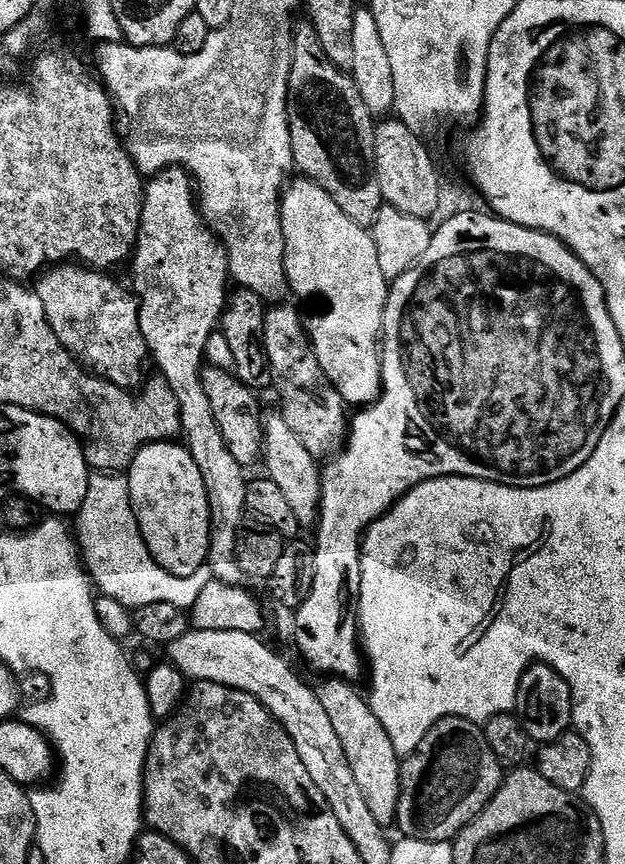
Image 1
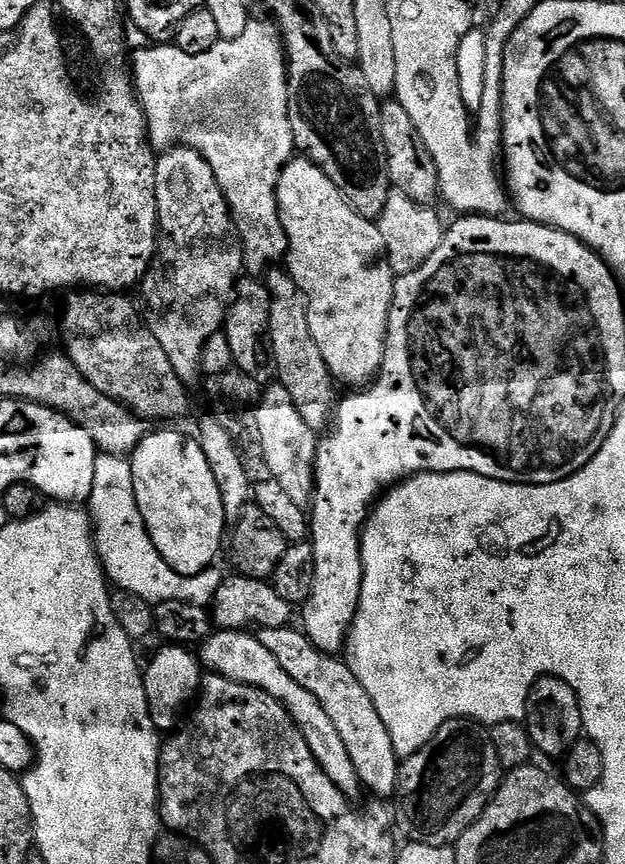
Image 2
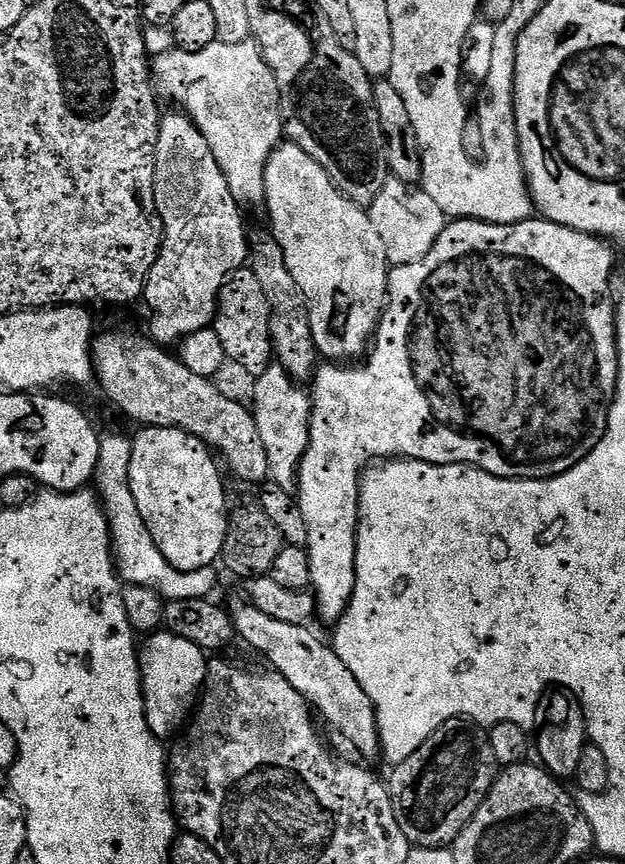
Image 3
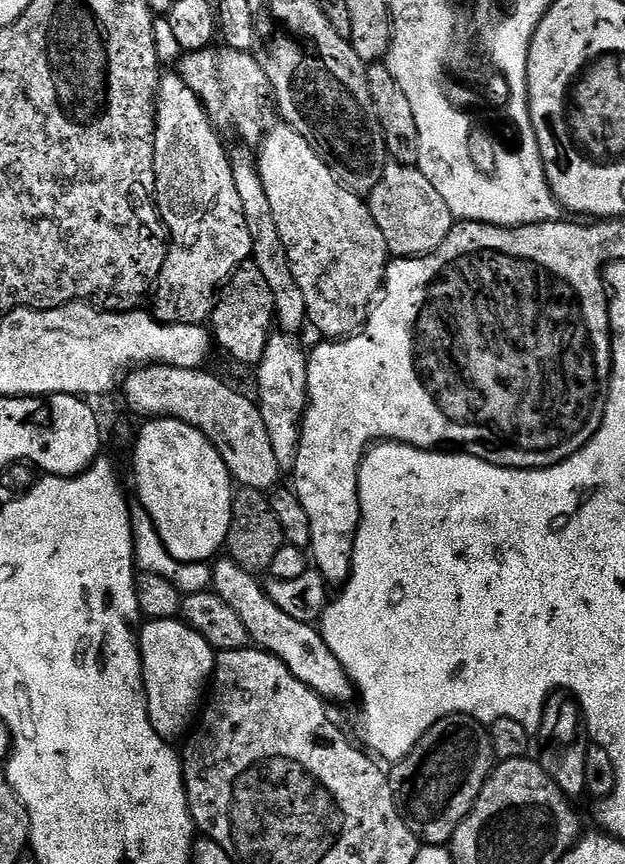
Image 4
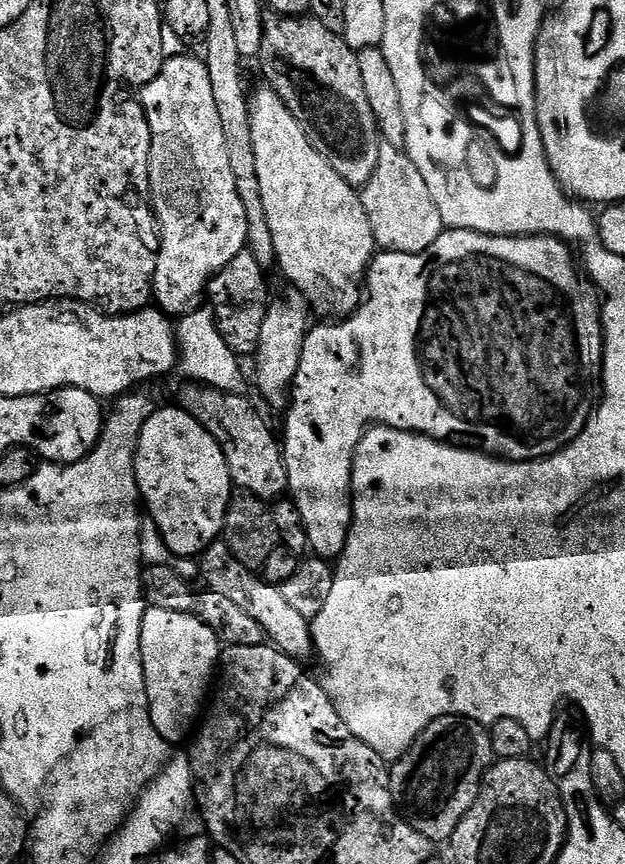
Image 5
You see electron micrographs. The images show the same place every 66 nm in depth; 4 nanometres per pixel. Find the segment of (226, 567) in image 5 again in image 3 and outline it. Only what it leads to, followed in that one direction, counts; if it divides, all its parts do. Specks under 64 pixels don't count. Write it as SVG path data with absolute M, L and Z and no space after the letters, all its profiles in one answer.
M241 598L241 600L230 604L230 611L237 637L241 641L244 639L254 651L261 652L268 659L267 667L273 672L282 674L282 678L286 678L319 715L320 712L324 715L324 720L330 727L340 731L342 739L349 740L364 756L379 757L381 755L380 731L378 730L374 702L370 702L370 694L366 694L366 690L362 690L362 682L358 682L358 678L354 678L354 674L350 674L350 666L346 666L346 662L342 662L342 658L338 658L336 649L325 637L323 640L322 637L315 636L311 632L313 629L307 624L278 622L278 618L264 614L258 606L254 606L252 601L247 598Z

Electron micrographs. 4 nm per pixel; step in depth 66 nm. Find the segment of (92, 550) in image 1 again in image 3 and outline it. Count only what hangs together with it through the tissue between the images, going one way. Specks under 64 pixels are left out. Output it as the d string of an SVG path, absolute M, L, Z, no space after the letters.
M105 431L100 437L100 457L94 477L100 503L104 513L108 515L108 529L112 532L112 551L121 581L128 586L137 584L153 588L165 601L211 597L216 588L215 567L183 572L170 566L162 550L158 550L158 542L154 542L142 518L142 510L138 510L138 502L134 502L134 490L130 486L132 442L133 437L124 432Z

